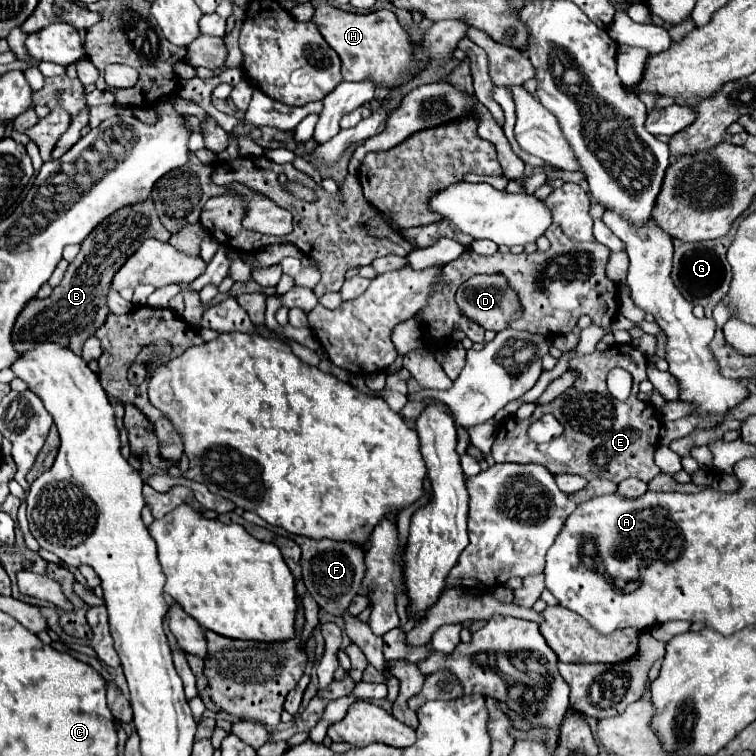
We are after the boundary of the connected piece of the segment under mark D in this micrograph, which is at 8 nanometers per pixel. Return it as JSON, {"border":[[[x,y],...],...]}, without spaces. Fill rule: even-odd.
{"border":[[[474,275],[468,281],[464,281],[456,291],[456,303],[460,307],[460,313],[468,317],[470,321],[478,323],[484,329],[502,331],[508,327],[512,319],[516,319],[522,309],[518,307],[518,299],[514,297],[514,291],[508,287],[506,279],[502,275]]]}

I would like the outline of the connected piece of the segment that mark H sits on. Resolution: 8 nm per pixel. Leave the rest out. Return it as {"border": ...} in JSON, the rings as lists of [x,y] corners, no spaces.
{"border":[[[318,3],[314,5],[314,15],[310,21],[316,23],[322,37],[338,53],[342,61],[342,77],[346,81],[360,81],[370,77],[376,85],[384,83],[390,89],[398,85],[398,81],[402,79],[402,71],[408,71],[416,65],[412,57],[412,41],[400,27],[396,15],[388,9],[372,11],[368,15],[356,15],[336,9],[328,3]]]}

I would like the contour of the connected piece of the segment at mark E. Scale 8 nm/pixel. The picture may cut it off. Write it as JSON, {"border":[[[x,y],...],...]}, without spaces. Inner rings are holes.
{"border":[[[616,345],[602,353],[596,351],[590,355],[572,355],[568,361],[568,369],[578,371],[574,385],[556,401],[538,405],[532,417],[522,419],[534,421],[550,413],[564,425],[564,435],[560,435],[556,443],[538,445],[528,437],[530,423],[518,423],[518,417],[508,417],[498,425],[498,435],[490,449],[492,457],[496,459],[496,463],[538,463],[544,465],[552,475],[574,473],[588,481],[596,477],[604,477],[614,483],[620,483],[628,477],[650,481],[660,473],[658,465],[654,463],[654,451],[660,443],[662,421],[654,405],[642,403],[636,397],[638,385],[646,379],[646,367],[646,357],[634,345]],[[614,367],[622,367],[632,375],[632,391],[624,403],[612,399],[606,389],[606,375]]]}

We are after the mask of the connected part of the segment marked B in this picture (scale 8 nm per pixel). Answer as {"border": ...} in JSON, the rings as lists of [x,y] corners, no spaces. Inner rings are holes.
{"border":[[[146,199],[142,205],[118,209],[118,213],[106,217],[102,225],[96,225],[94,231],[90,231],[90,235],[80,243],[80,253],[68,265],[62,281],[52,289],[52,295],[46,299],[32,299],[18,315],[18,321],[14,325],[16,349],[22,349],[22,353],[26,353],[34,349],[36,343],[50,341],[68,347],[76,355],[82,355],[82,345],[86,343],[86,339],[92,337],[110,315],[106,297],[114,273],[126,263],[130,255],[134,255],[142,241],[150,237],[158,241],[170,239],[170,233],[162,227],[156,215],[152,199]]]}

